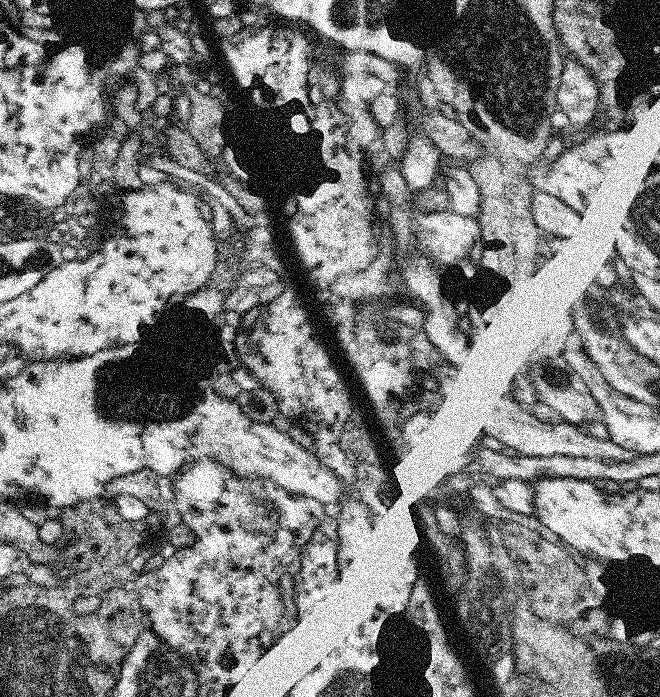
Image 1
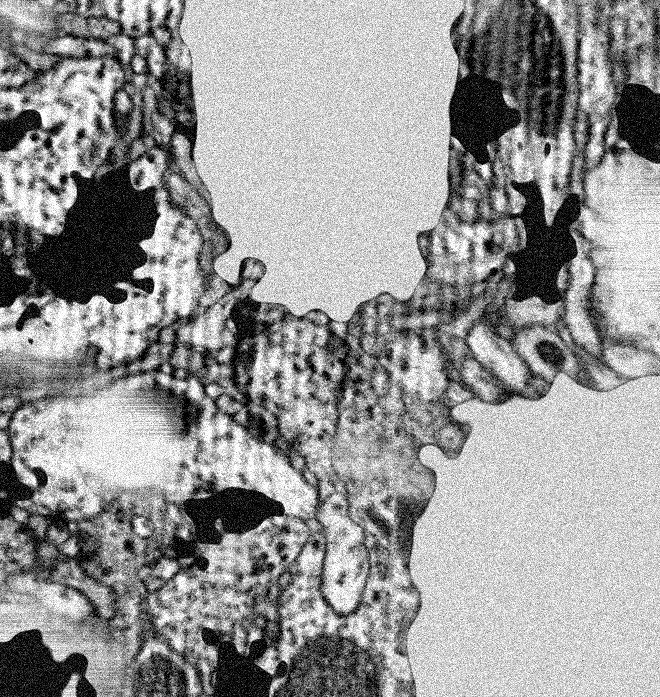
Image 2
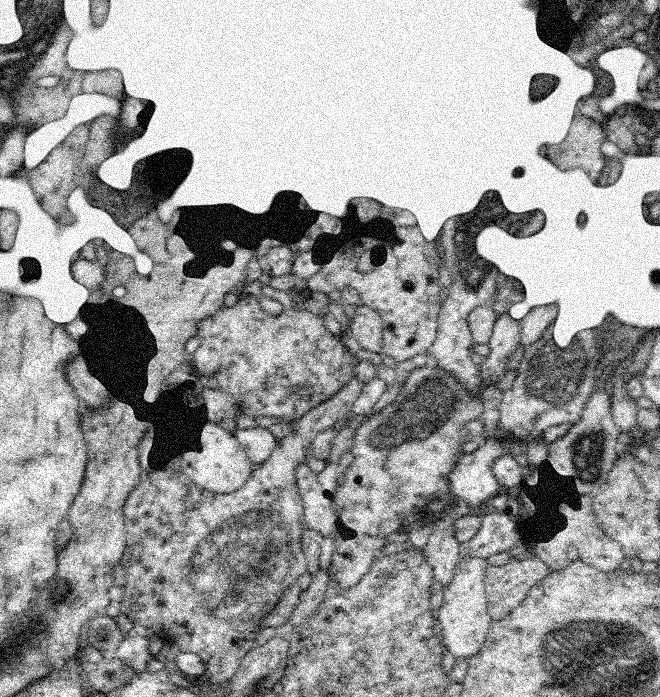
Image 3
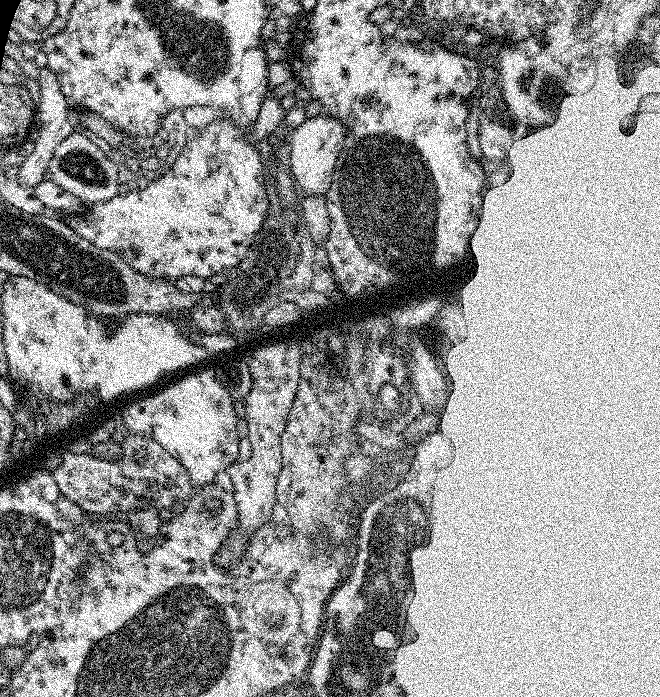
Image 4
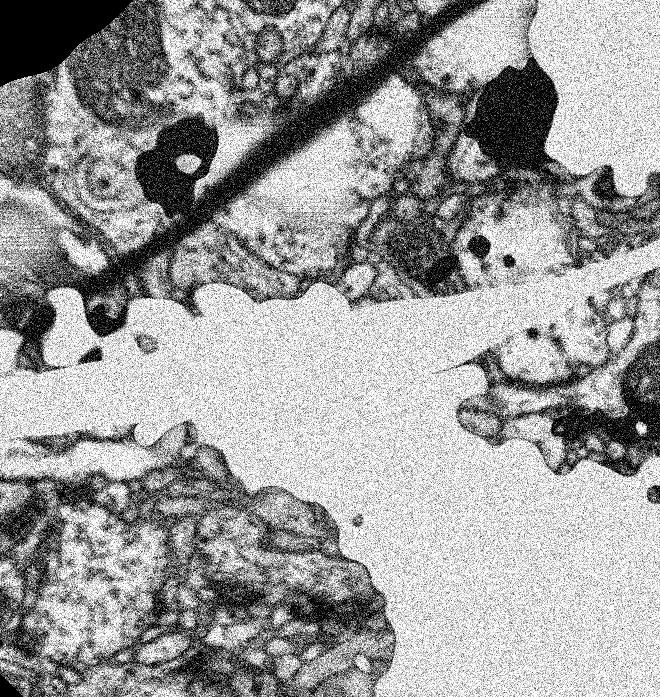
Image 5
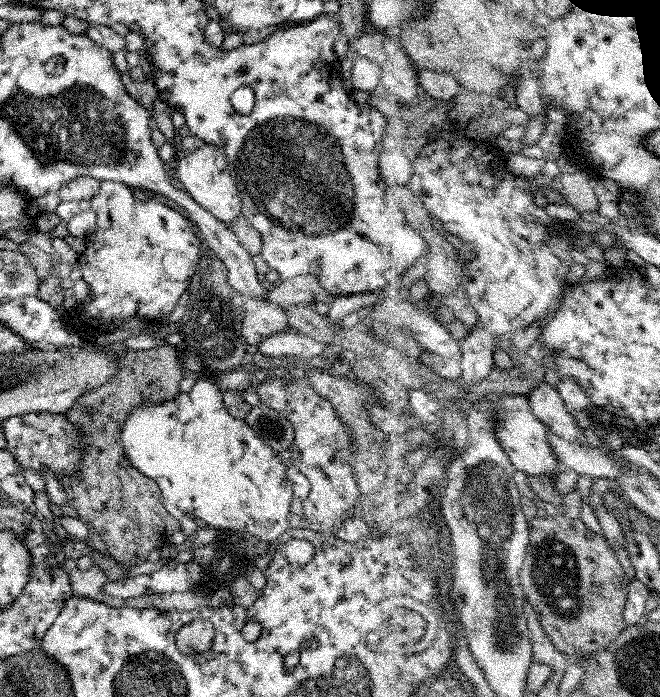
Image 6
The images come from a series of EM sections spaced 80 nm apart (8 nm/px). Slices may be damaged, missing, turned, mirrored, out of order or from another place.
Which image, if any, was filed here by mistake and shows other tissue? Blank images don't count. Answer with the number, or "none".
3

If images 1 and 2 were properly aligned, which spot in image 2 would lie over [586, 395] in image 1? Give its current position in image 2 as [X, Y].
[583, 374]

